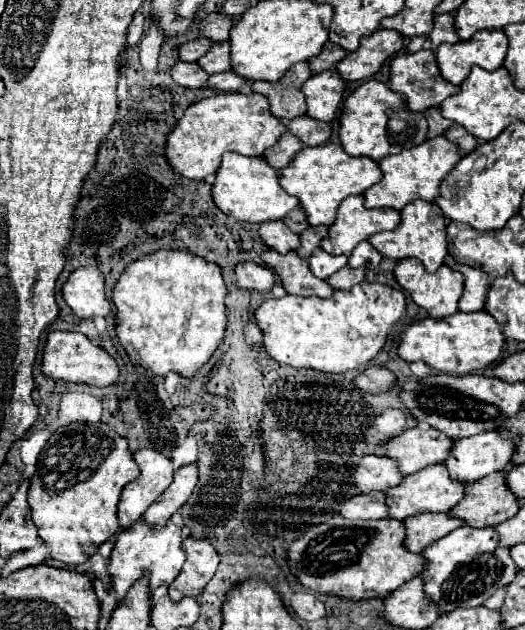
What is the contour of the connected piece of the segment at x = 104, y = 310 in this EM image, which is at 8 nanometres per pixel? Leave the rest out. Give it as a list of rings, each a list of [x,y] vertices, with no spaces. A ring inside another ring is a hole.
[[[95,266],[75,270],[63,284],[63,298],[69,308],[83,320],[111,316],[111,304],[105,298],[103,274]]]

